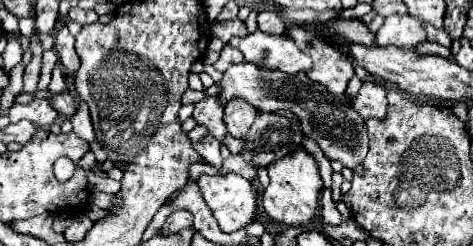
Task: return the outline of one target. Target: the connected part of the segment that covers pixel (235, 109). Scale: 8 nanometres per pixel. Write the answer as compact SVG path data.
M231 99L225 105L225 125L227 131L237 137L243 139L243 135L249 131L253 119L255 119L257 111L243 99Z

